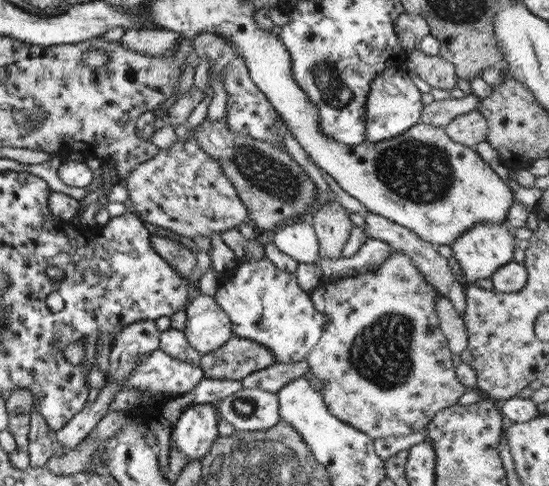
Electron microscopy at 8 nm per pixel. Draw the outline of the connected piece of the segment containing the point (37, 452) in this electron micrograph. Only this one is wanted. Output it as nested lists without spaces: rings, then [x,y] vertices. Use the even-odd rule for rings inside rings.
[[[32,399],[32,410],[28,422],[28,443],[25,446],[28,452],[29,470],[44,466],[52,457],[55,446],[53,432],[49,432],[48,424],[43,417],[39,416],[37,407],[39,407],[39,401]]]

